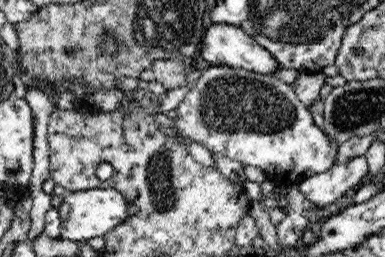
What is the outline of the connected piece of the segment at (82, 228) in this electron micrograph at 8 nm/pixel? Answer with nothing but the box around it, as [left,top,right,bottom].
[58,188,137,241]

